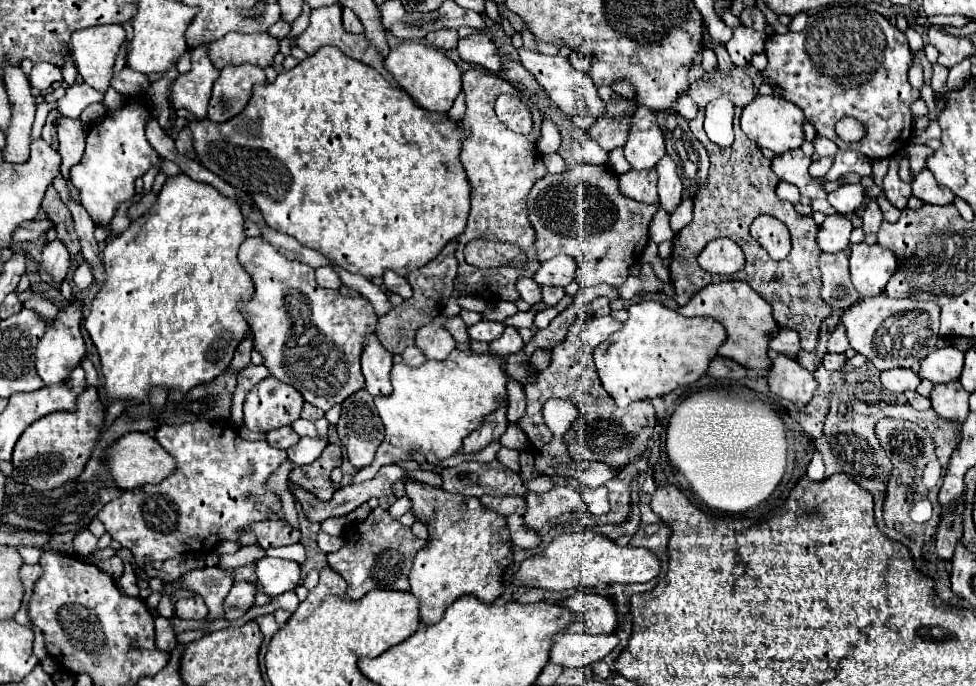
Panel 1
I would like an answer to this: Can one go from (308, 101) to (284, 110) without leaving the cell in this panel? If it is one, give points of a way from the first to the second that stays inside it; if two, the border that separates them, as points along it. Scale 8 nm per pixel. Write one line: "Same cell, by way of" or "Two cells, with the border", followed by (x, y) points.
Same cell, by way of (308, 100), (299, 100)

